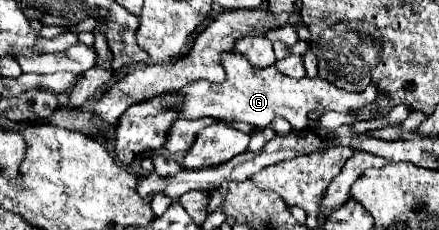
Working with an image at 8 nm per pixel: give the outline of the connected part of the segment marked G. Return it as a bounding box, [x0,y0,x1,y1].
[175,53,377,131]

